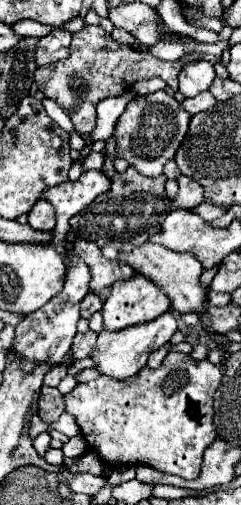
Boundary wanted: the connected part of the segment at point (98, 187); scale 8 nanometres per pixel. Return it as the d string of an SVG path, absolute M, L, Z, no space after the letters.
M87 170L75 182L63 182L43 192L43 198L49 200L55 208L57 226L51 236L51 245L63 258L66 257L65 240L70 233L69 220L85 210L101 192L107 192L111 180L101 170Z

